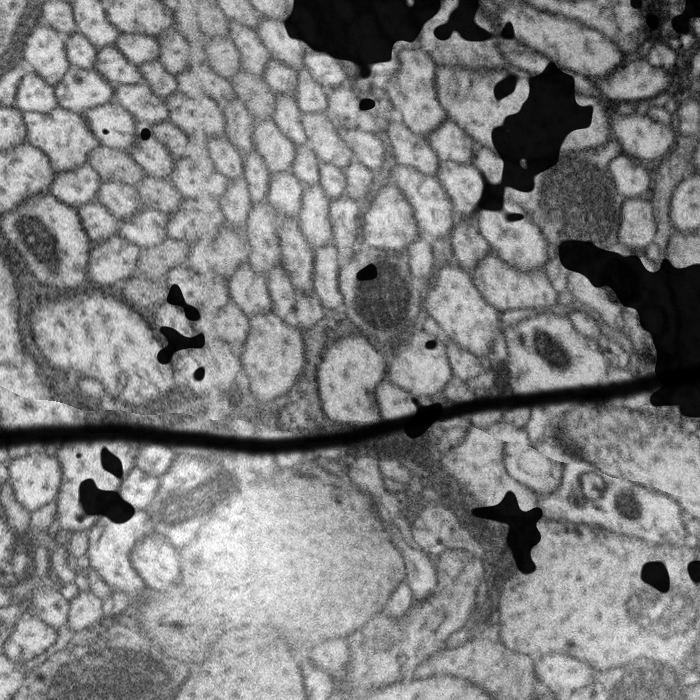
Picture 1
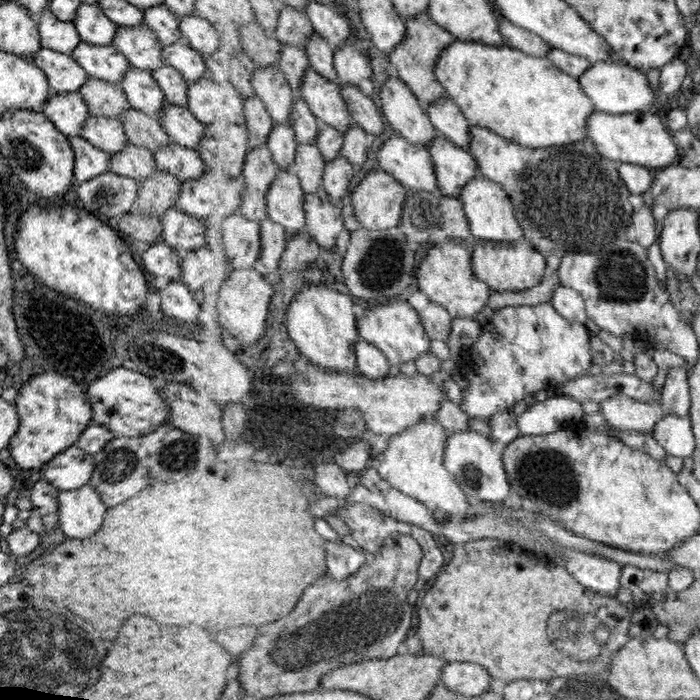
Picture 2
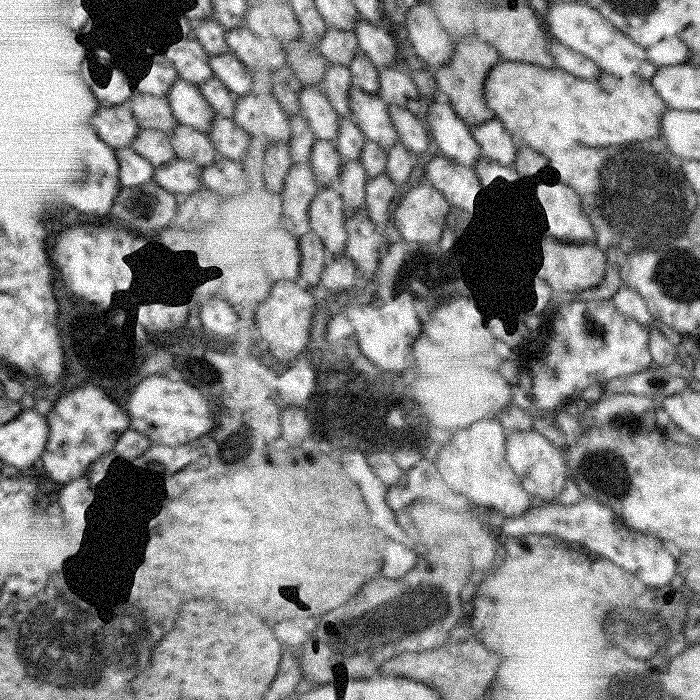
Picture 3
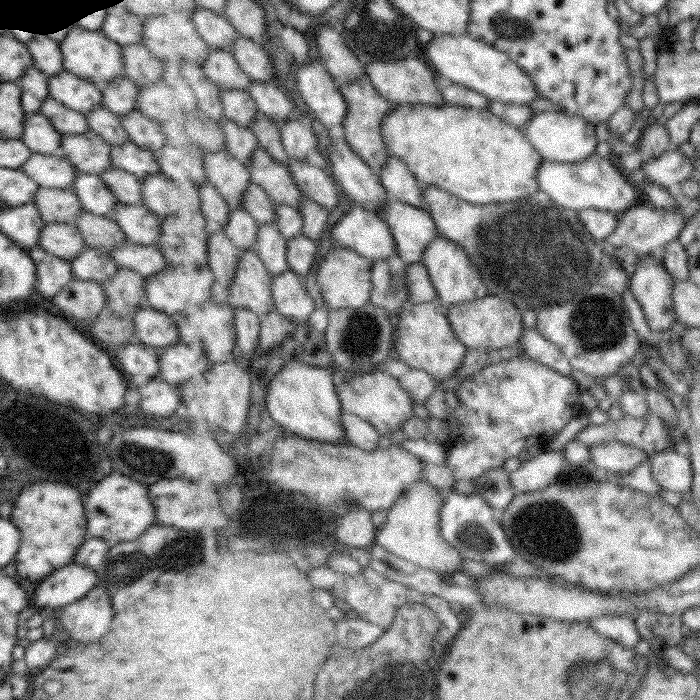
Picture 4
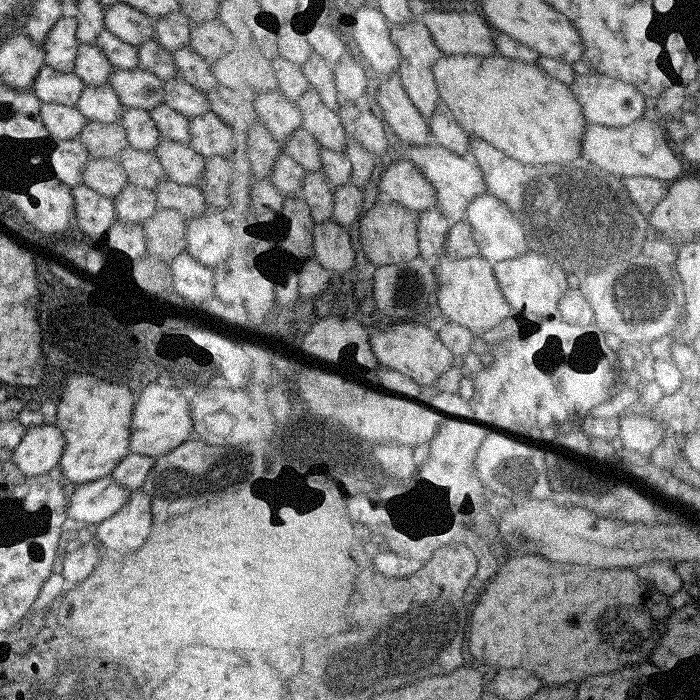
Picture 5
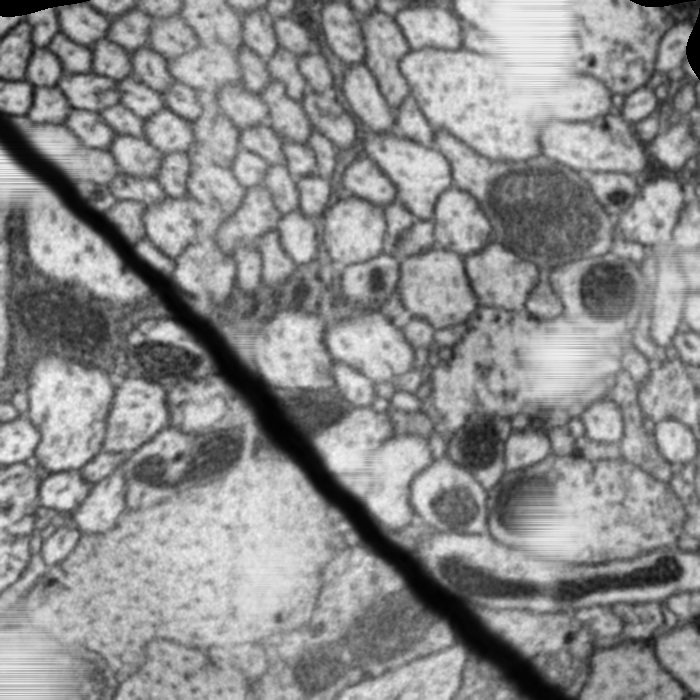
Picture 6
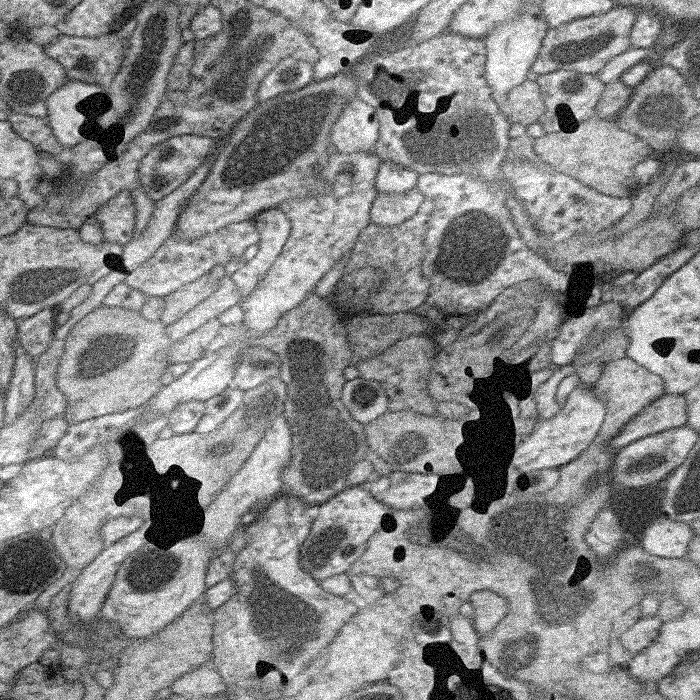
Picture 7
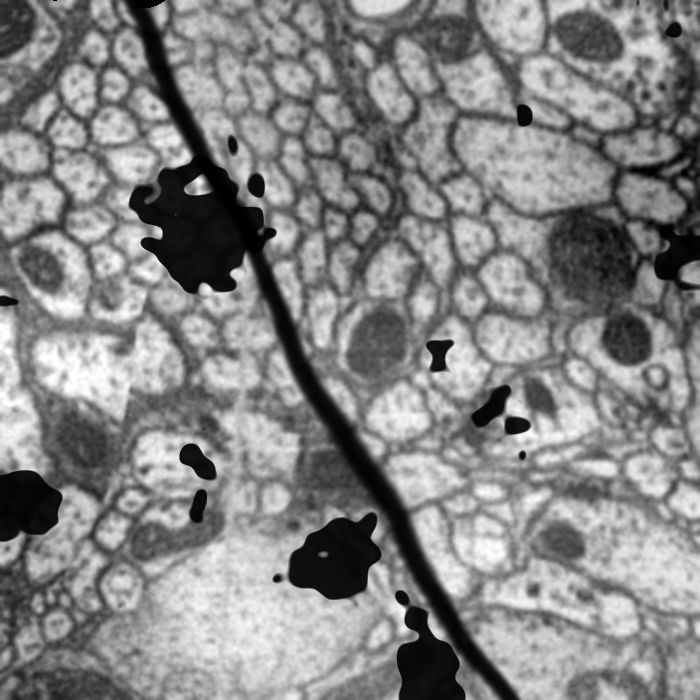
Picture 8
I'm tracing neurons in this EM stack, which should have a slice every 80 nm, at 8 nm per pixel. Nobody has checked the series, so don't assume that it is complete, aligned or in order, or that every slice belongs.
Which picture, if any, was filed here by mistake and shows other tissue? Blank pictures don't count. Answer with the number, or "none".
7

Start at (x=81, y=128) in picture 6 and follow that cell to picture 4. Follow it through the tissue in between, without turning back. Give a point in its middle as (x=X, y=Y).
(x=93, y=195)

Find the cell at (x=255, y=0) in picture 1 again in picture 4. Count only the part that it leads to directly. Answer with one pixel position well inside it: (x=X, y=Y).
(x=219, y=34)

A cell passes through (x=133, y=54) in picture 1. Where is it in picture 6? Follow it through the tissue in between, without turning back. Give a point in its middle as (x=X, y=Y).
(x=84, y=26)

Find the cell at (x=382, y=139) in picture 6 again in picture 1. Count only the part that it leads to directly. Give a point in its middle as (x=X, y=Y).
(x=468, y=188)

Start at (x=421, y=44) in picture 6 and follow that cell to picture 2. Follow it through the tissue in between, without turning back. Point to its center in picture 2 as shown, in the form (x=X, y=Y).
(x=471, y=16)

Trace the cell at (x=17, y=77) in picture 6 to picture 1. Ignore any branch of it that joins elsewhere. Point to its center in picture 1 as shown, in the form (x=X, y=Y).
(x=45, y=50)

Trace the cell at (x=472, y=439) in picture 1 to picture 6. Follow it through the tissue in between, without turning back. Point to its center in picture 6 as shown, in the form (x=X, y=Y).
(x=400, y=460)

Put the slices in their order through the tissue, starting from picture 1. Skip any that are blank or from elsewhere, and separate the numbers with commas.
1, 8, 3, 2, 4, 5, 6

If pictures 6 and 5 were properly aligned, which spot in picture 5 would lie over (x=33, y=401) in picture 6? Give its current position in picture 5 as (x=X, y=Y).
(x=56, y=405)

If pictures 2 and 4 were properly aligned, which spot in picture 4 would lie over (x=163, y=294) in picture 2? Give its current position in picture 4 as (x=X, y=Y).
(x=149, y=398)

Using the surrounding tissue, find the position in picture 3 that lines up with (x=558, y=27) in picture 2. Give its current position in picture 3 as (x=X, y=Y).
(x=597, y=43)

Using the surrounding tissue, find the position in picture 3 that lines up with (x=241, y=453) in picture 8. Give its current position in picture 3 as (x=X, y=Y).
(x=243, y=406)

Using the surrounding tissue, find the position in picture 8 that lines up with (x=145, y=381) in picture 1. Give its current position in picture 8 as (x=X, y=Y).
(x=167, y=386)

